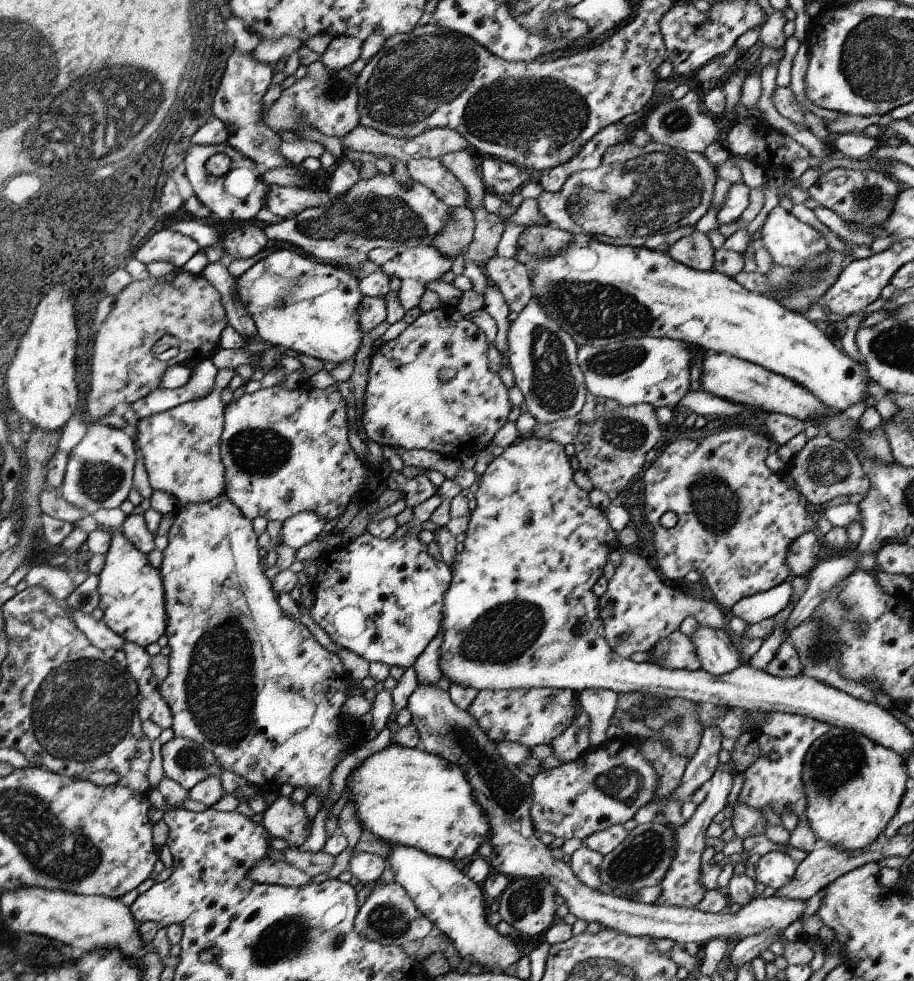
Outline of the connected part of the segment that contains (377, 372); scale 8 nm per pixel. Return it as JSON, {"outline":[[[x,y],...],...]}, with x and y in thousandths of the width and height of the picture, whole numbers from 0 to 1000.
{"outline":[[[479,314],[478,316],[473,316],[473,318],[462,319],[451,330],[446,331],[446,334],[435,345],[420,350],[408,358],[405,377],[403,377],[403,393],[400,393],[400,402],[398,402],[398,416],[396,416],[398,418],[396,434],[403,443],[403,448],[418,456],[468,459],[499,470],[504,470],[516,464],[523,465],[528,460],[532,460],[536,453],[539,452],[543,441],[556,430],[556,424],[561,417],[561,413],[557,408],[556,396],[549,390],[545,379],[540,380],[535,377],[534,350],[531,339],[519,328],[509,324],[488,324],[486,314]]]}

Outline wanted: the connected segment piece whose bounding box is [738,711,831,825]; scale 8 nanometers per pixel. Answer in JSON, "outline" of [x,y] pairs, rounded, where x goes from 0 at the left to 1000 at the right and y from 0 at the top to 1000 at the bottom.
{"outline":[[[849,725],[838,730],[838,736],[827,745],[826,750],[832,760],[832,771],[813,787],[814,799],[807,817],[829,827],[842,824],[852,833],[860,828],[867,828],[869,832],[875,834],[876,839],[882,841],[880,832],[882,809],[877,801],[877,781],[888,756],[908,742],[909,740],[904,736],[872,728]]]}

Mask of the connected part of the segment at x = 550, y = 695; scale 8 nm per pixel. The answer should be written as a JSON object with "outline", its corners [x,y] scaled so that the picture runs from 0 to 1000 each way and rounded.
{"outline":[[[601,700],[527,703],[512,725],[519,728],[520,736],[538,756],[565,756],[582,762],[591,758],[604,758],[619,742],[630,736],[631,707],[626,703],[603,703]]]}

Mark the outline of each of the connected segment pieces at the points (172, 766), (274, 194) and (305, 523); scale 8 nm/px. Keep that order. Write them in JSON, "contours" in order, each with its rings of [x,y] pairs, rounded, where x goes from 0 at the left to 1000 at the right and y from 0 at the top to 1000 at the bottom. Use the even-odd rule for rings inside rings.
{"contours":[[[[190,751],[177,759],[179,788],[208,806],[217,797],[236,791],[242,793],[244,782],[236,771],[221,758],[206,752]]],[[[322,190],[294,191],[294,199],[290,203],[290,213],[298,218],[313,222],[317,218],[328,218],[337,212],[359,212],[363,208],[360,195],[344,195]]],[[[334,521],[311,532],[306,548],[312,557],[326,562],[330,557],[347,550],[359,532],[347,521]]]]}

